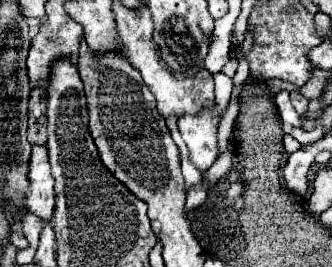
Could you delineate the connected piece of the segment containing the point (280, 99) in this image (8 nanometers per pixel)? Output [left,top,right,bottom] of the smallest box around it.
[275,91,303,127]

